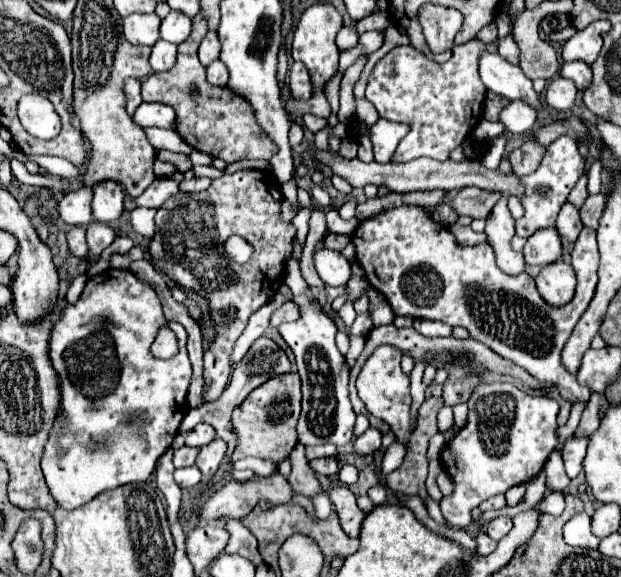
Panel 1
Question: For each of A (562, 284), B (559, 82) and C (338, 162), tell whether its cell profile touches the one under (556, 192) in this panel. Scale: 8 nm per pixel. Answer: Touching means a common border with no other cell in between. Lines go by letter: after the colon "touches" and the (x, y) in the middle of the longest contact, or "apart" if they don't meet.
A: apart
B: apart
C: touches (524, 188)

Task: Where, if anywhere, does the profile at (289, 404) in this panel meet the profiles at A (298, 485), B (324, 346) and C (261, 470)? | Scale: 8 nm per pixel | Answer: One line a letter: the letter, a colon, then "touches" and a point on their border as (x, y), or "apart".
A: touches (293, 449)
B: touches (300, 405)
C: touches (257, 457)

